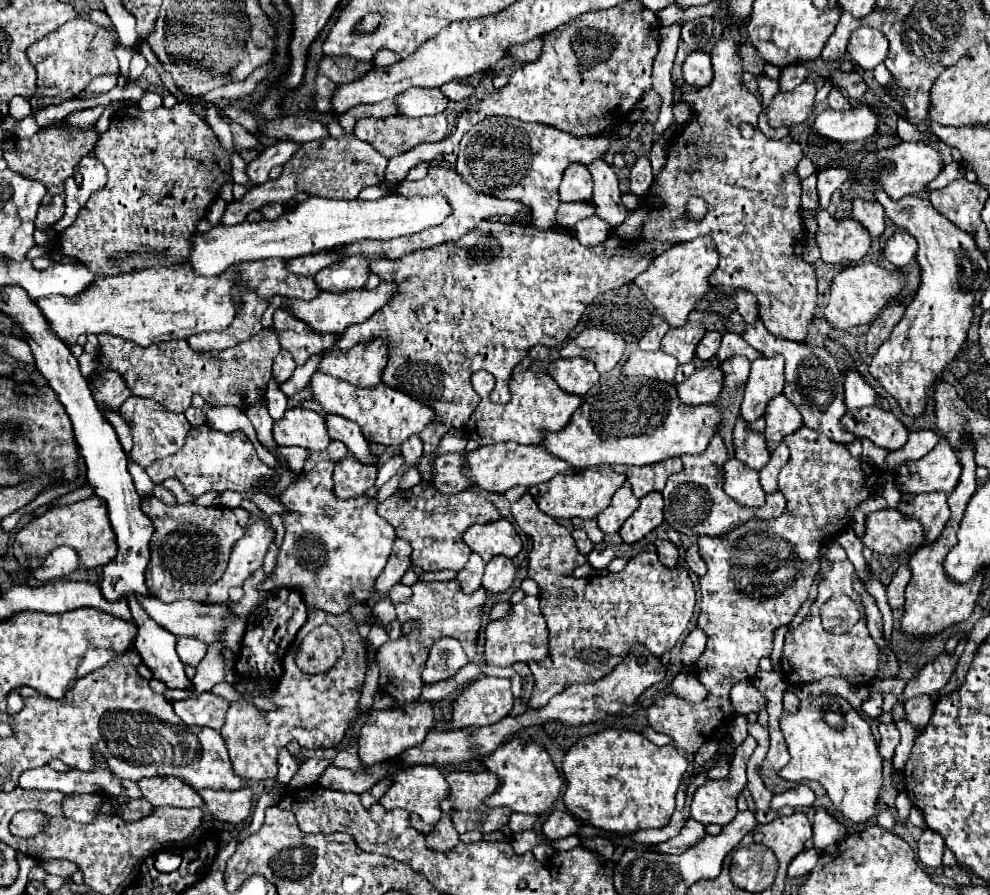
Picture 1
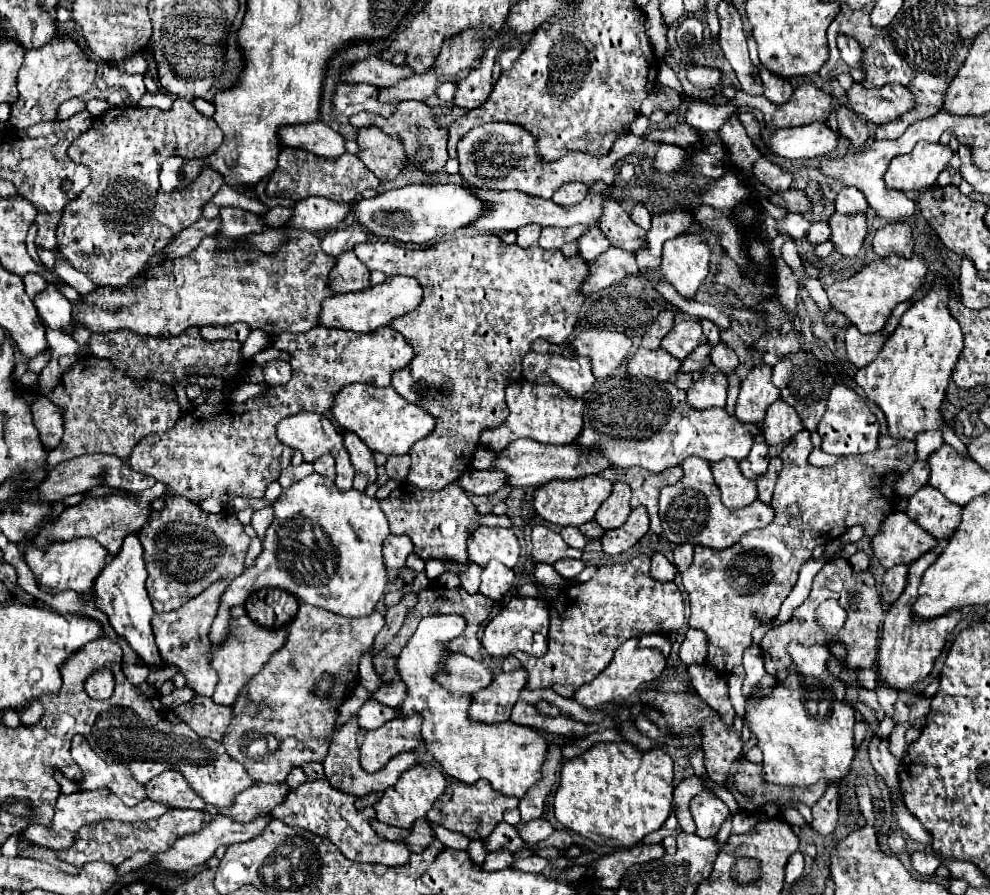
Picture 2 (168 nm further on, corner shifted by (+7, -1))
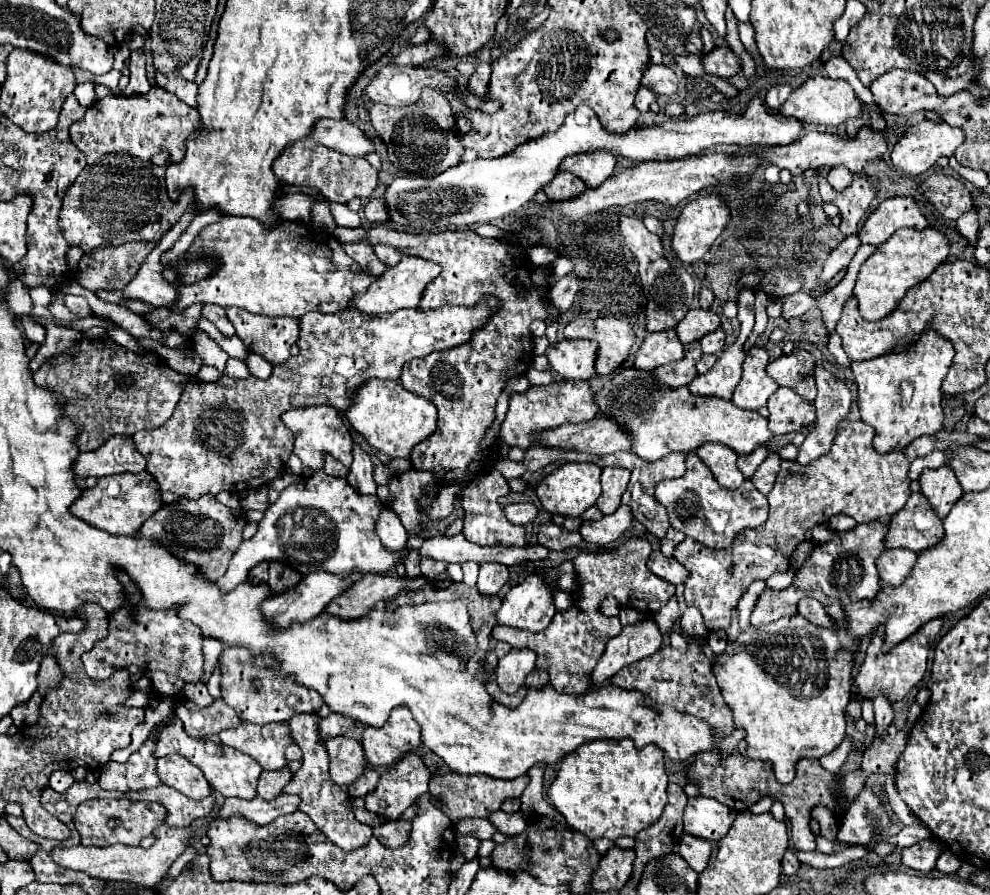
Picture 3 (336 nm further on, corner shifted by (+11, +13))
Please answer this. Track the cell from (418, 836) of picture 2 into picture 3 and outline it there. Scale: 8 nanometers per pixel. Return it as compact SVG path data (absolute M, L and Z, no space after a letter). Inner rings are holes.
M405 819L385 821L383 825L373 827L373 833L387 847L403 847L411 833L411 821L405 821Z

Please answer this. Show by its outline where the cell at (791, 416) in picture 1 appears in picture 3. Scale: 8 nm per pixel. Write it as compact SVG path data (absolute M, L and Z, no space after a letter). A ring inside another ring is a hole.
M779 387L767 401L769 409L769 431L773 435L797 433L809 427L815 421L815 407L809 401L803 401L795 391Z

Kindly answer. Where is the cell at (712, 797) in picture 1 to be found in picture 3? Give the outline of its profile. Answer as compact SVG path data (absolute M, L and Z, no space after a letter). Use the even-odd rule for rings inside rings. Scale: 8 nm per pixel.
M697 795L697 797L691 797L685 807L683 825L687 833L717 843L733 825L735 817L737 813L721 805L717 799Z

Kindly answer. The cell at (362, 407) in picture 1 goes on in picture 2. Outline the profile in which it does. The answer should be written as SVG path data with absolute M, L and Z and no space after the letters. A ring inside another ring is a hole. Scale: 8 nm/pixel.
M353 383L343 387L335 395L331 413L345 431L359 435L359 439L373 453L383 453L383 455L409 453L413 443L427 437L435 427L435 419L431 413L423 411L419 405L407 403L401 395L397 395L395 389L391 387L379 389L375 385L363 385L363 383Z

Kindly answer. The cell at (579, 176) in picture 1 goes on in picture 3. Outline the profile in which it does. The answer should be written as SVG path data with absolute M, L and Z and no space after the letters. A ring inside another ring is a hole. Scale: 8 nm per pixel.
M561 171L549 185L545 185L545 195L551 201L563 201L567 197L577 197L579 193L583 193L583 189L587 189L587 185L579 177Z

